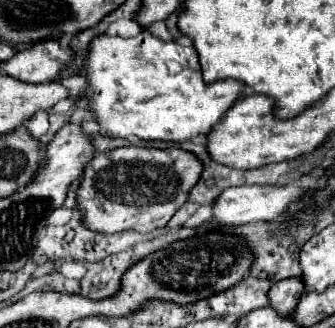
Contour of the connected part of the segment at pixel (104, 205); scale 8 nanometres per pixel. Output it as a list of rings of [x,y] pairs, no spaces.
[[[120,147],[96,153],[84,169],[78,189],[84,225],[98,233],[118,233],[126,229],[150,233],[160,229],[186,203],[190,189],[198,183],[200,175],[202,163],[198,157],[178,147]]]

